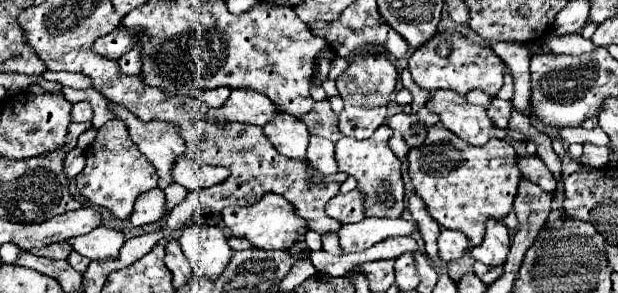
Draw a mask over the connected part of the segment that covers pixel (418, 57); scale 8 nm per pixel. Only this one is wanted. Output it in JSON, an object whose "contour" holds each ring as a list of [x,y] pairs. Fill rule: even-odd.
{"contour":[[[439,32],[435,34],[433,40],[429,40],[425,46],[415,50],[409,58],[409,70],[419,88],[425,90],[435,90],[435,88],[445,88],[445,90],[455,90],[459,94],[465,94],[473,88],[481,88],[489,96],[497,96],[503,84],[503,74],[507,66],[503,60],[489,48],[481,46],[477,42],[465,40],[461,34],[451,34],[451,32]],[[441,42],[451,44],[451,54],[447,58],[441,58],[437,54],[437,48]]]}

